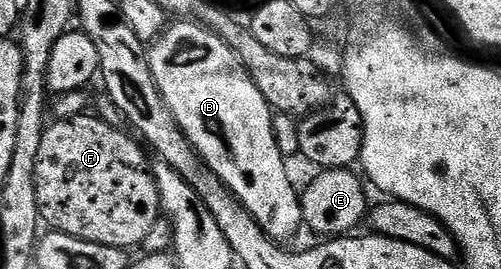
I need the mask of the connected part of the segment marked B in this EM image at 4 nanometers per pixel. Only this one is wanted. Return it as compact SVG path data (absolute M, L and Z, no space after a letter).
M181 18L173 23L170 23L165 31L162 32L161 37L153 41L147 48L151 74L159 86L159 94L163 94L163 98L167 102L171 114L175 114L175 122L181 127L183 134L189 139L191 146L195 149L198 156L200 156L201 161L205 163L205 167L212 170L228 186L233 192L235 199L249 211L251 218L255 218L255 222L259 222L259 226L271 239L278 242L286 242L285 240L291 239L297 231L302 231L303 210L301 209L301 197L298 185L293 185L293 180L289 177L289 168L285 165L288 164L287 157L280 152L279 143L276 141L276 130L274 128L275 113L273 109L270 108L267 101L263 98L263 94L259 94L259 86L255 86L255 82L251 82L249 71L241 64L241 57L238 56L235 50L231 50L231 46L227 46L227 42L222 36L218 36L213 29L205 27L204 24L192 18Z

